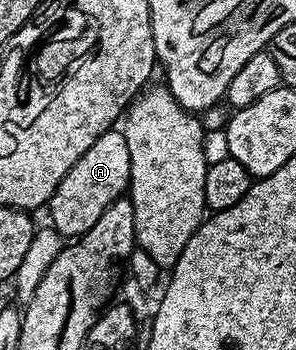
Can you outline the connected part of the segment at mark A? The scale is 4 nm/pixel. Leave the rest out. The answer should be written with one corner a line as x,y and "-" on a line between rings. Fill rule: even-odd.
114,128
103,132
79,160
75,160
75,168
63,176
59,188
47,203
48,221
69,240
76,240
93,227
95,220
107,212
107,208
116,198
122,197
129,188
131,172
131,156
127,152
127,140
120,129

